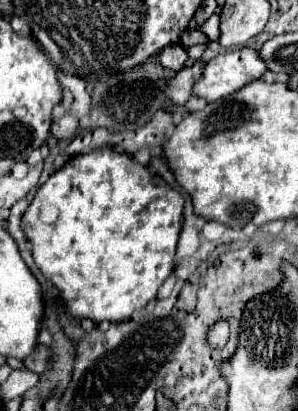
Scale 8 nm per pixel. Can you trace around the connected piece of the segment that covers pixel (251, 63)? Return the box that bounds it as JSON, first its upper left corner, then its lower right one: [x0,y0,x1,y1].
[193,48,267,102]

